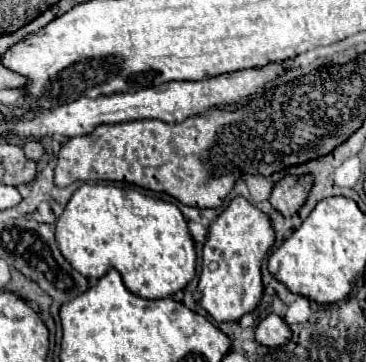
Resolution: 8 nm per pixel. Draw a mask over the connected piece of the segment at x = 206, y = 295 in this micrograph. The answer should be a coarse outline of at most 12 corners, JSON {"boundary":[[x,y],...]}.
{"boundary":[[236,197],[210,225],[200,307],[240,321],[262,299],[268,215]]}

